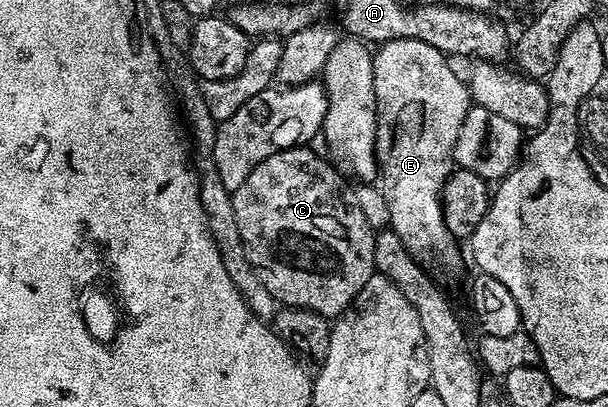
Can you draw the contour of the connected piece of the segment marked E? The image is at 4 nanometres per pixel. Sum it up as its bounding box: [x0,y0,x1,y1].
[373,37,471,268]

